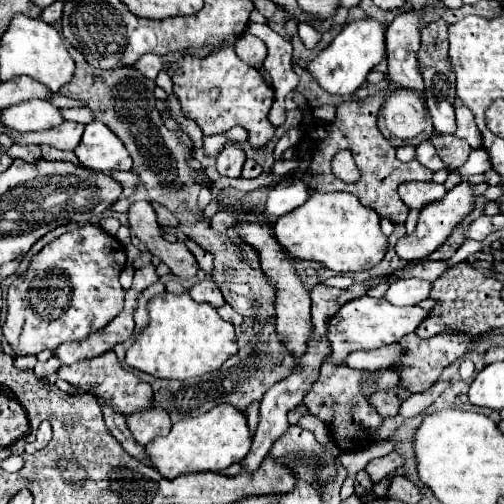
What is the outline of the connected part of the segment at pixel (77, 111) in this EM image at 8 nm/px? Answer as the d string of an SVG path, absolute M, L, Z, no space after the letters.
M69 107L69 109L59 109L65 121L75 121L75 123L91 123L91 111L87 107Z

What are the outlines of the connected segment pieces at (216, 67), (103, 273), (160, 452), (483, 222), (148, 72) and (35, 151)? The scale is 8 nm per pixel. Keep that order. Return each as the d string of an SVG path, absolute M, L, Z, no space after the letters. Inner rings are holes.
M223 45L207 57L183 55L167 69L173 79L173 91L181 103L183 115L193 119L203 135L219 135L227 129L241 125L249 133L249 143L255 149L265 147L275 137L275 127L269 123L267 113L275 101L275 91L265 83L261 73L241 61L231 45Z
M97 225L79 227L45 245L31 261L29 271L11 283L7 293L3 337L11 349L17 355L37 355L101 331L123 309L125 291L119 275L125 261L125 247Z
M221 403L203 415L189 417L175 423L167 437L155 439L145 449L151 461L155 461L155 469L163 477L175 479L185 473L221 471L233 463L239 463L251 449L251 433L245 413L229 403Z
M479 217L475 219L469 229L465 231L465 237L467 239L477 239L477 241L483 241L487 235L491 235L493 231L493 225L491 225L491 217Z
M143 55L143 57L139 57L139 61L135 61L135 65L133 65L141 75L145 75L147 79L155 79L157 77L157 73L161 71L161 67L163 67L163 63L161 63L161 57L159 55Z
M13 145L11 149L7 149L7 153L11 153L11 157L21 157L25 161L35 161L41 158L40 145Z

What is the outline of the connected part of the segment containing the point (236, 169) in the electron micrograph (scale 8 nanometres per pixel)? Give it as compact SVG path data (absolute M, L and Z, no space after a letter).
M227 143L217 157L217 171L223 177L239 177L243 163L245 163L245 153L237 145Z

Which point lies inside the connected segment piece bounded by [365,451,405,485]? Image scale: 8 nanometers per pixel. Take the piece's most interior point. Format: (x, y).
(378, 469)

